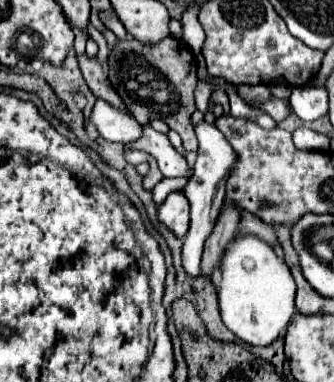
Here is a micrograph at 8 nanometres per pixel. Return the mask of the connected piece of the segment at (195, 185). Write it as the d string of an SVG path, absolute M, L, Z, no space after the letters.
M208 122L198 124L196 136L198 136L200 148L198 148L196 164L194 164L194 178L184 188L184 194L190 202L190 230L184 236L184 244L182 244L182 266L184 266L186 274L192 278L196 278L200 274L202 250L204 250L206 238L210 236L210 232L218 220L218 212L220 212L222 202L224 202L224 184L226 184L228 174L230 174L230 166L236 160L232 146L228 144L228 140L222 136L222 132L214 124L208 124Z

